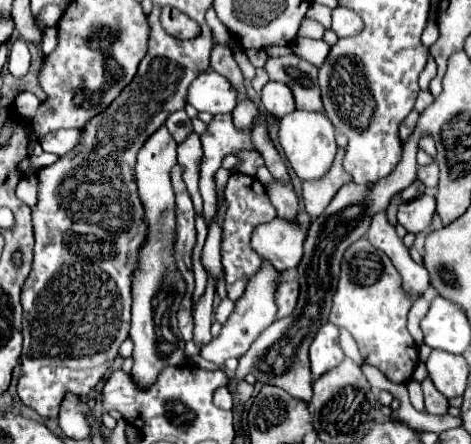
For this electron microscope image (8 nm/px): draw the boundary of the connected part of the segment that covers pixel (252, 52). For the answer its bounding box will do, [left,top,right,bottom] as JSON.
[245,49,268,68]

